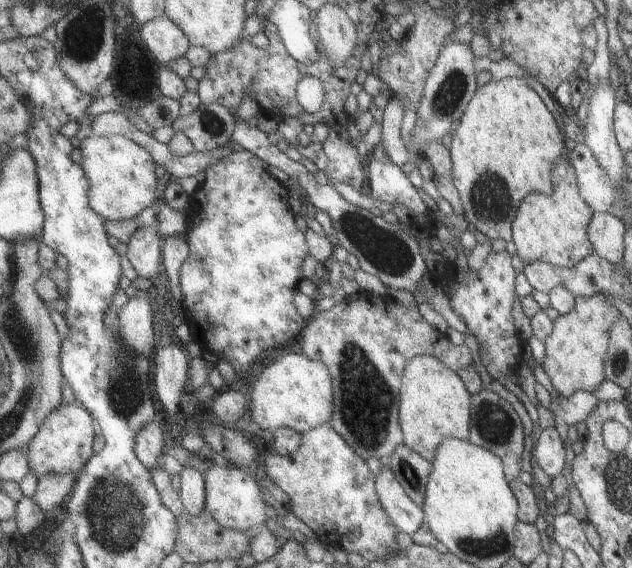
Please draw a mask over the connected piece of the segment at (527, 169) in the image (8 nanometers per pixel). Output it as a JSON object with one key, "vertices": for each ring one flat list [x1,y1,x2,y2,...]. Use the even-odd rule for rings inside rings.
{"vertices":[[492,78,484,86,478,86,458,119,456,132,446,141,452,162,452,183,461,198,465,221,472,229,486,235,489,240,500,238,507,242,511,240,512,219,520,201,528,193,551,193,550,171,569,146,560,135,560,125,523,78]]}

